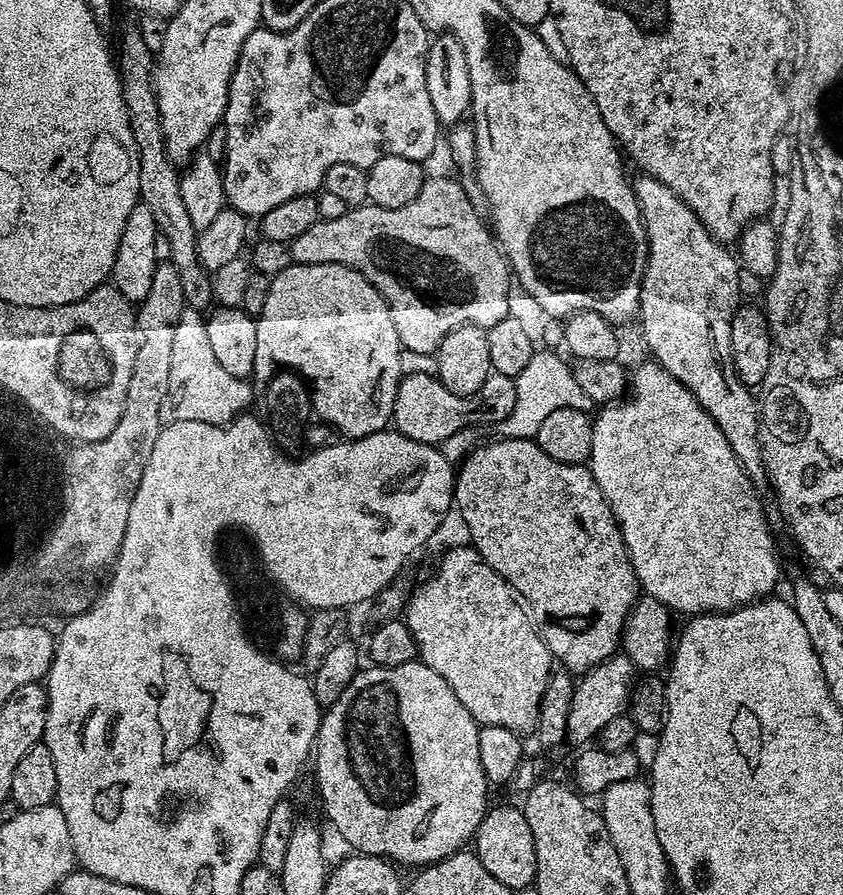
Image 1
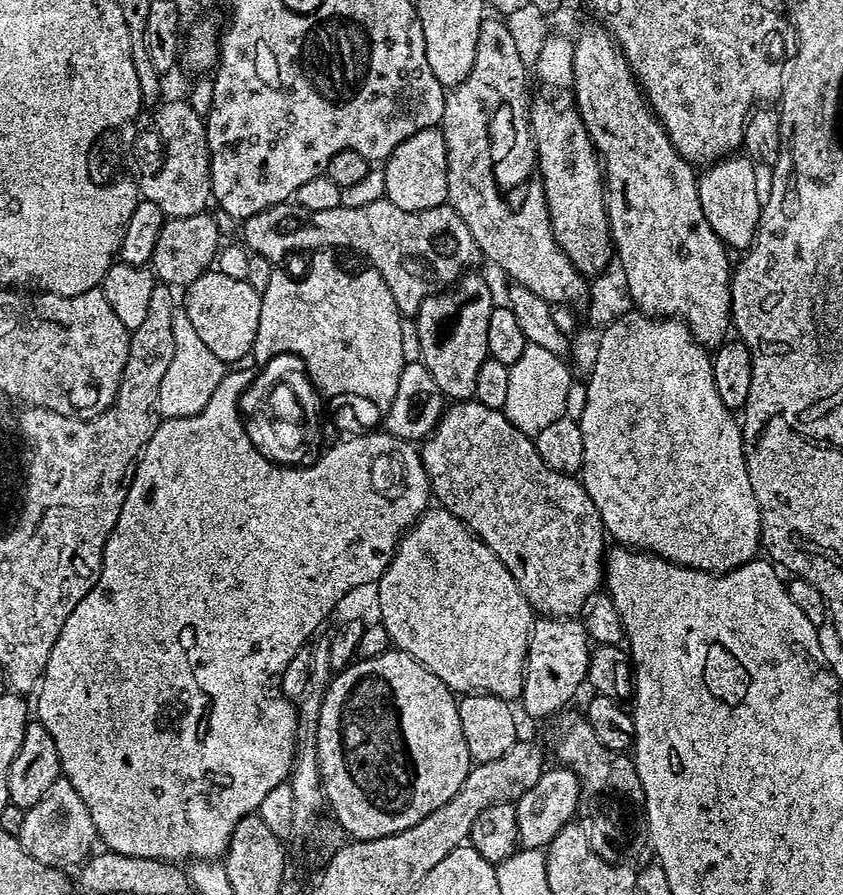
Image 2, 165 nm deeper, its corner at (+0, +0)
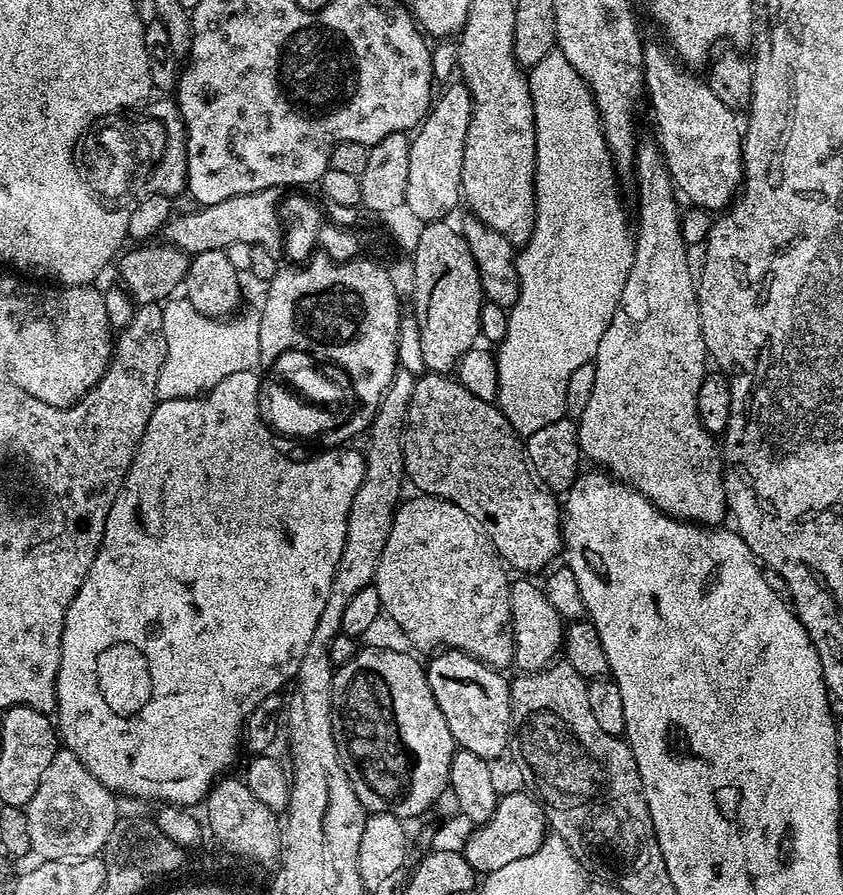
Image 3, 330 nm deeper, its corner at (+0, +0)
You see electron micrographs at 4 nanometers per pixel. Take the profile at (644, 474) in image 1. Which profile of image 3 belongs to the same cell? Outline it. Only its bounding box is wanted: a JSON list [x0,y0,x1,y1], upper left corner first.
[578,142,730,526]

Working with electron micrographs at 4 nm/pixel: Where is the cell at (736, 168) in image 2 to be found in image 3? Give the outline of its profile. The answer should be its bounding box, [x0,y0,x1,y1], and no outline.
[644,43,744,214]

